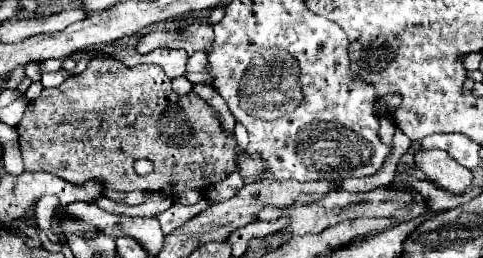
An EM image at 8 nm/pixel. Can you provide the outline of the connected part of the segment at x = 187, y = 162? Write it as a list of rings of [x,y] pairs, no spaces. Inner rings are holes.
[[[93,58],[85,72],[81,72],[79,76],[71,76],[67,78],[61,86],[57,88],[45,88],[41,92],[41,96],[35,100],[35,102],[29,102],[27,106],[27,112],[23,114],[23,120],[19,122],[17,126],[17,134],[19,134],[19,148],[21,148],[21,158],[23,158],[23,164],[25,164],[25,170],[27,172],[49,172],[49,174],[55,174],[63,180],[71,180],[73,184],[79,184],[81,180],[103,180],[107,184],[107,188],[111,190],[157,190],[157,192],[163,192],[167,196],[177,196],[181,192],[187,192],[187,190],[193,190],[193,188],[207,188],[207,186],[213,186],[217,182],[221,182],[225,176],[229,176],[233,170],[235,170],[235,138],[223,134],[219,130],[219,120],[217,120],[217,114],[199,98],[195,96],[193,92],[187,94],[187,96],[177,96],[173,90],[171,90],[171,80],[169,76],[165,74],[165,70],[157,64],[139,64],[139,66],[125,66],[121,64],[119,60],[109,60],[109,58]],[[137,158],[149,158],[155,168],[151,174],[147,176],[139,176],[135,170],[133,170],[133,162]]]

